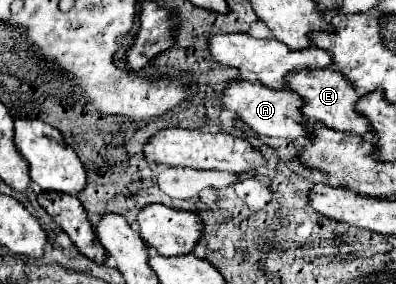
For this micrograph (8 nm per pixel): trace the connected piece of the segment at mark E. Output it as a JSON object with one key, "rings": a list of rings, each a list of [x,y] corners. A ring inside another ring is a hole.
{"rings":[[[334,69],[294,71],[286,77],[286,81],[290,89],[296,91],[306,101],[302,111],[308,121],[320,121],[326,127],[332,127],[334,131],[346,131],[346,133],[356,133],[356,135],[364,135],[372,131],[372,125],[368,123],[368,119],[356,111],[356,103],[360,95],[356,93],[354,85],[342,73]]]}

